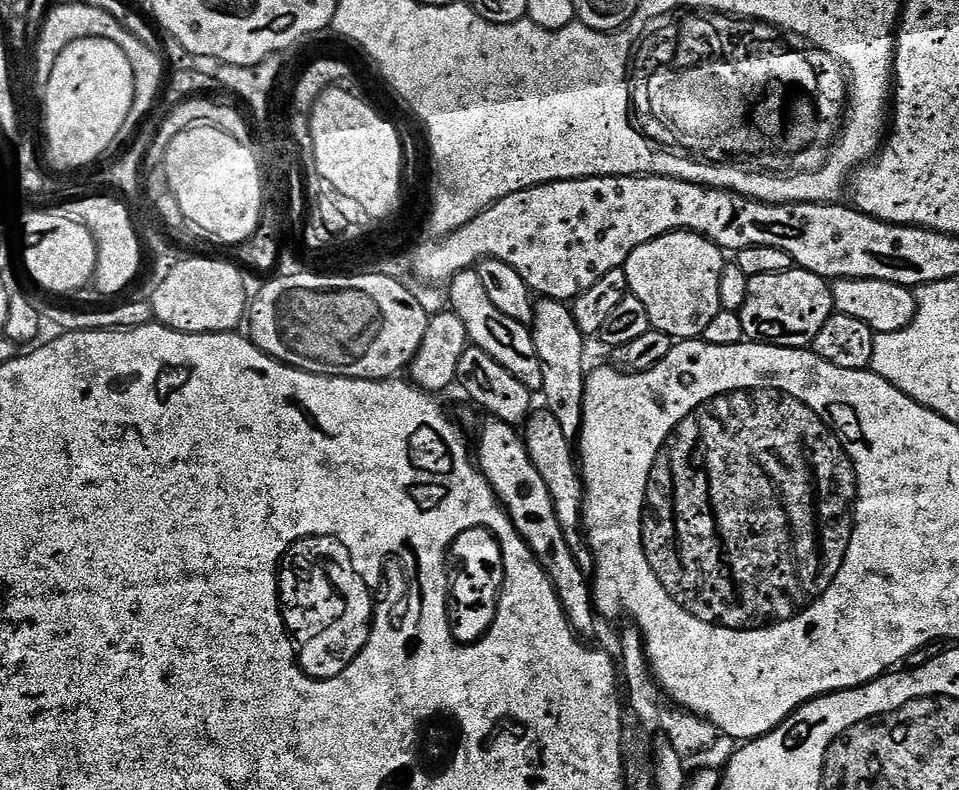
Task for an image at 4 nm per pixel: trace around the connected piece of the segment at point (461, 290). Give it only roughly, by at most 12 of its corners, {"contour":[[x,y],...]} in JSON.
{"contour":[[475,270],[446,288],[469,341],[527,388],[543,389],[529,325],[490,302]]}

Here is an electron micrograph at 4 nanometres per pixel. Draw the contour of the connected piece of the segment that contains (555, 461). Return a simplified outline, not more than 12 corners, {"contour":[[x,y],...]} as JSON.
{"contour":[[533,411],[522,428],[530,462],[585,574],[582,476],[558,418]]}

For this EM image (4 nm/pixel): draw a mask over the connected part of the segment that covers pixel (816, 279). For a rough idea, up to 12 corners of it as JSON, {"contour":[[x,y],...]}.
{"contour":[[750,276],[749,341],[808,348],[834,314],[829,281]]}

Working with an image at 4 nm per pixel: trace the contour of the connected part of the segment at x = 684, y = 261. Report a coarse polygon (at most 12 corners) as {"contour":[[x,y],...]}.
{"contour":[[671,232],[623,269],[653,329],[703,337],[722,311],[725,253]]}

